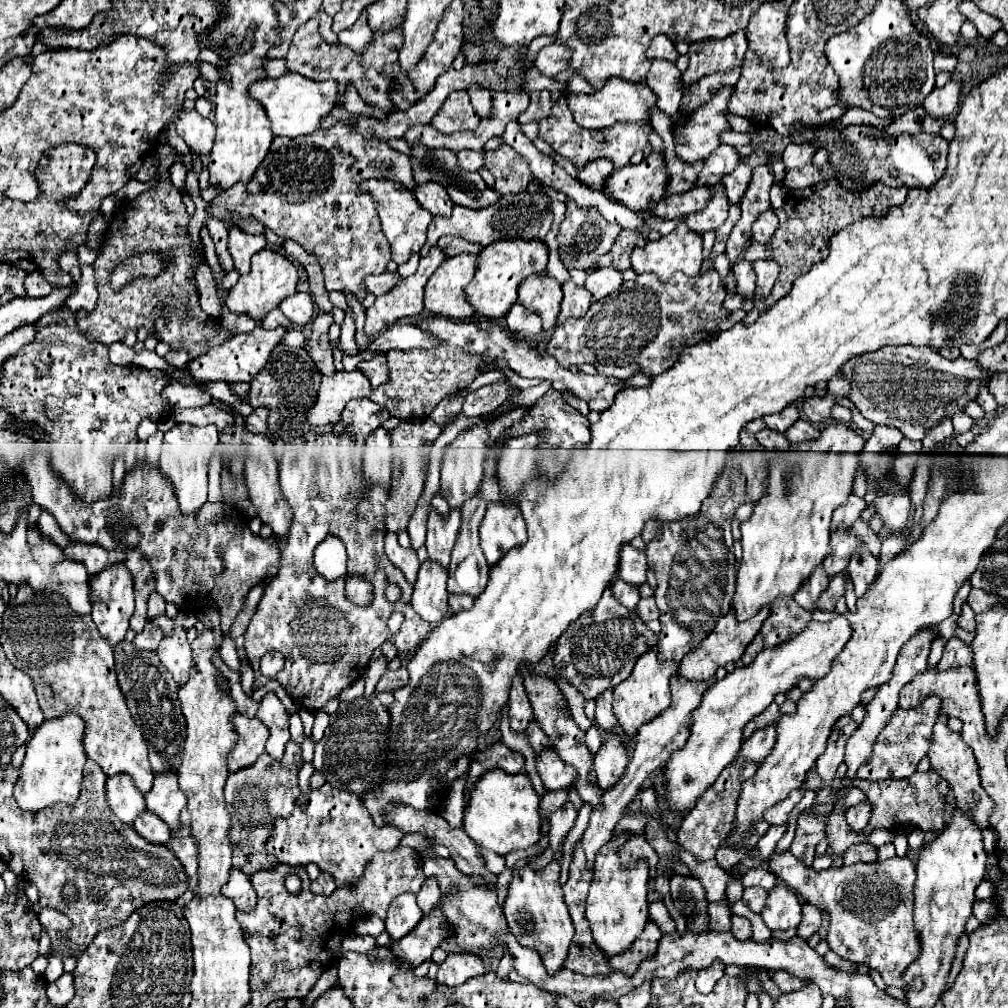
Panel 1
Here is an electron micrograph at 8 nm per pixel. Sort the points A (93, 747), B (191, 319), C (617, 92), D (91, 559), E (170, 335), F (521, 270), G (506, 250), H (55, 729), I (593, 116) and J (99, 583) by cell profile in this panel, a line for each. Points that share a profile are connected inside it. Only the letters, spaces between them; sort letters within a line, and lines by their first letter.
A
B E
C I
D
F G
H
J

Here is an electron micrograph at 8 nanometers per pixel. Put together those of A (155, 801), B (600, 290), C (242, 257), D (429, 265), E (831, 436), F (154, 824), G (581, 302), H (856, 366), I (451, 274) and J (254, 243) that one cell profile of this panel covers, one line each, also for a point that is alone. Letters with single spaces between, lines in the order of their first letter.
A
B
C J
D
E
F
G
H
I

